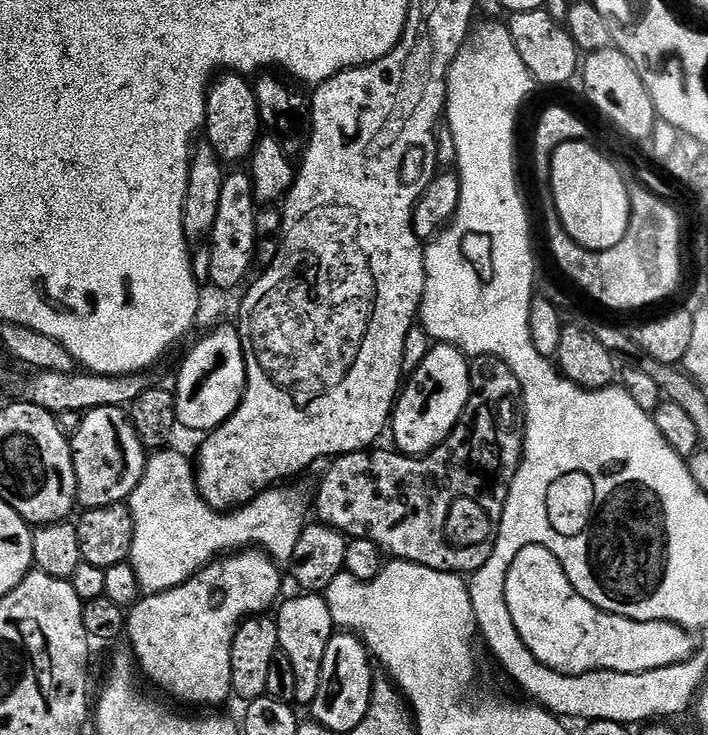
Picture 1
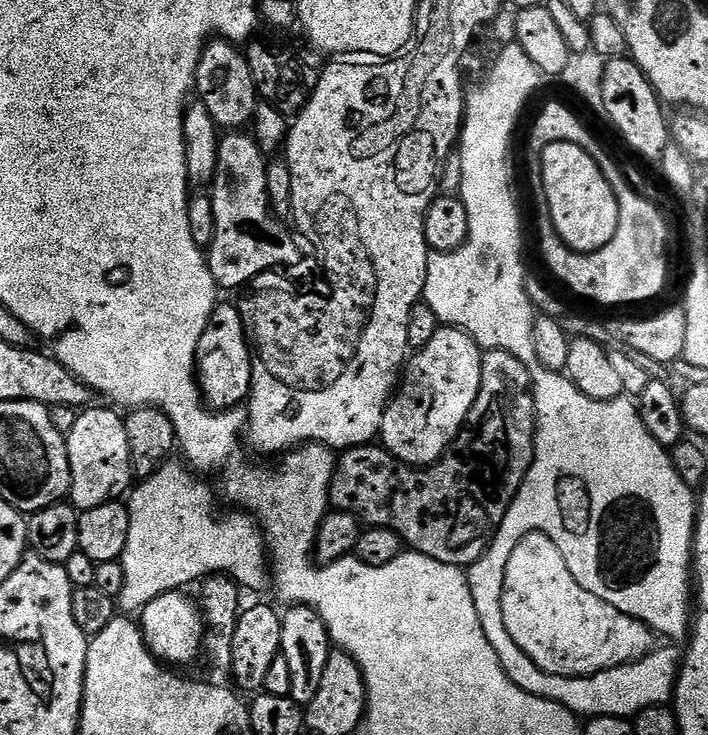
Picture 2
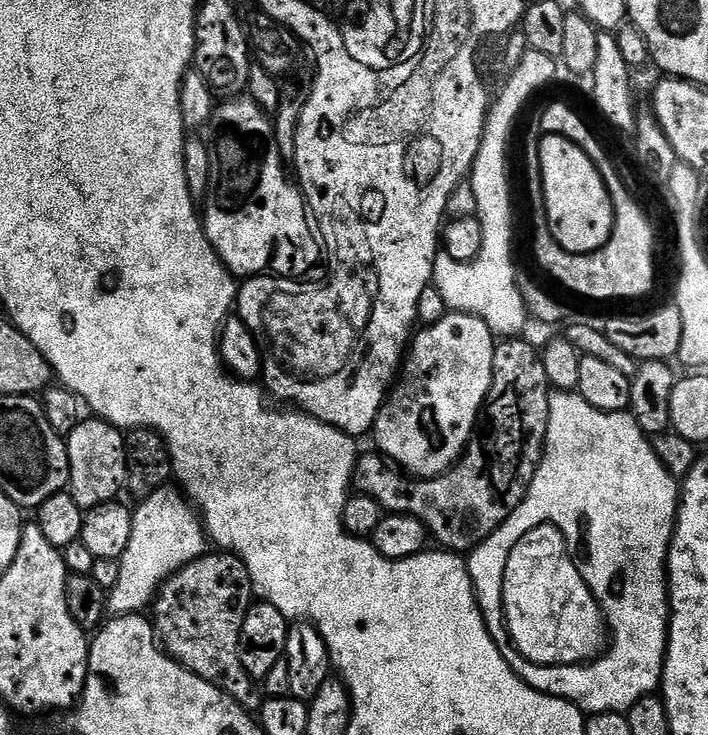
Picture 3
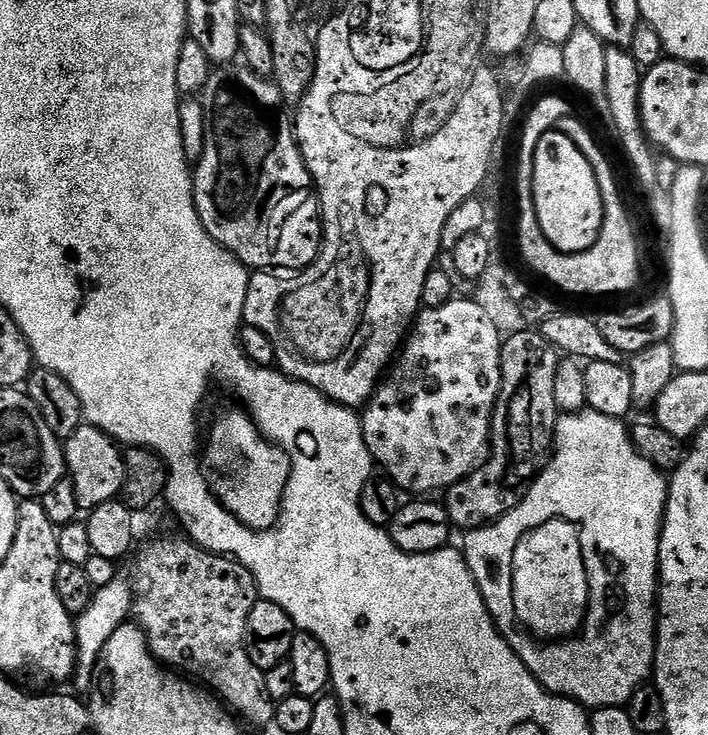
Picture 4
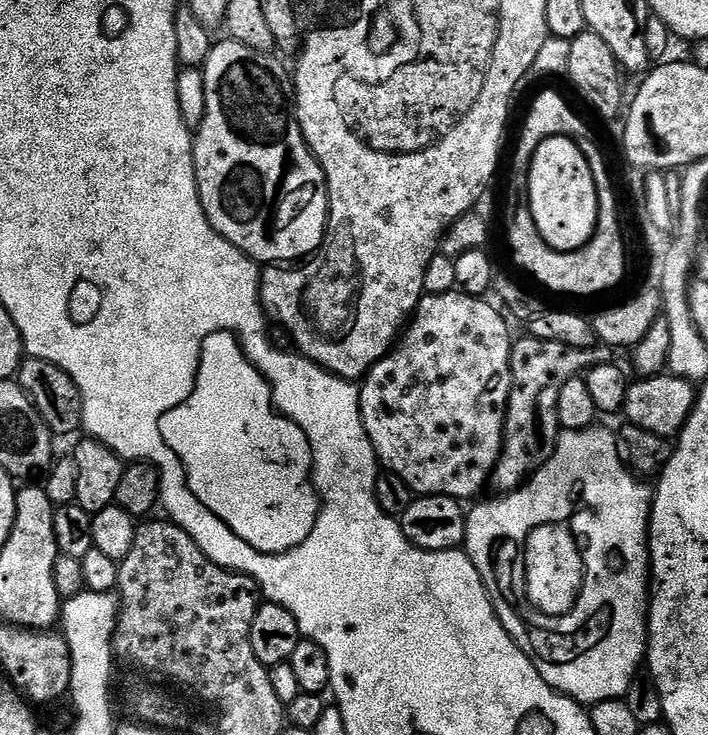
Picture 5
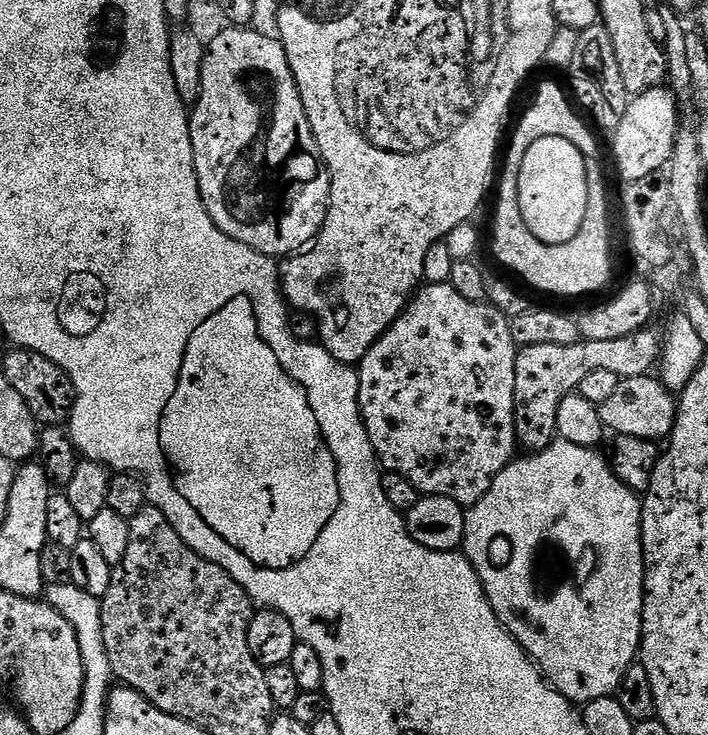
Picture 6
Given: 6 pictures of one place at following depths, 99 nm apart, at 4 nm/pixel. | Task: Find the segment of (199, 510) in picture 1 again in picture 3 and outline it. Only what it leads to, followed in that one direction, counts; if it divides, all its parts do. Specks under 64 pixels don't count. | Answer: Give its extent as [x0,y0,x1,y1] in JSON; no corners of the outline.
[108,487,210,616]

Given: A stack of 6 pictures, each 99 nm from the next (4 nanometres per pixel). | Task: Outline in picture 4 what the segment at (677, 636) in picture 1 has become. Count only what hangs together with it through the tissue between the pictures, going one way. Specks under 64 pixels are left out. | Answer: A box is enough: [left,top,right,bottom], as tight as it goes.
[512,519,589,640]

